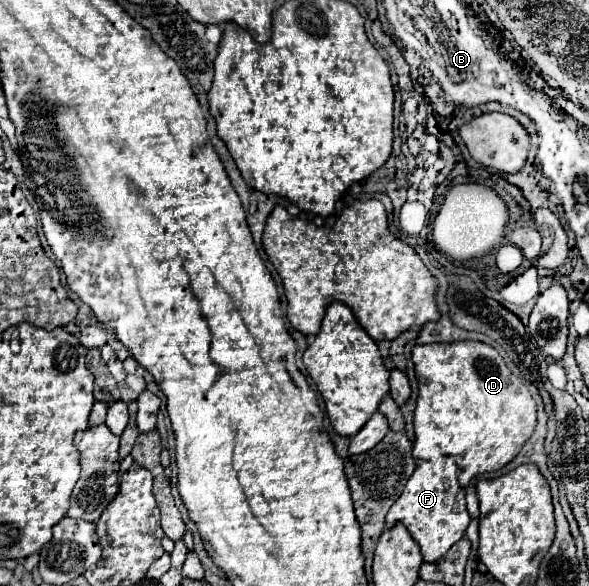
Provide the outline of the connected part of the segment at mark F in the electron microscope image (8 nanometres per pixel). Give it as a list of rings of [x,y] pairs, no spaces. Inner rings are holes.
[[[433,458],[419,462],[403,494],[395,500],[387,514],[387,526],[393,528],[397,522],[401,522],[421,546],[425,562],[437,562],[455,542],[465,536],[465,530],[471,522],[471,516],[465,508],[465,490],[461,488],[457,476],[459,468],[453,458]]]

